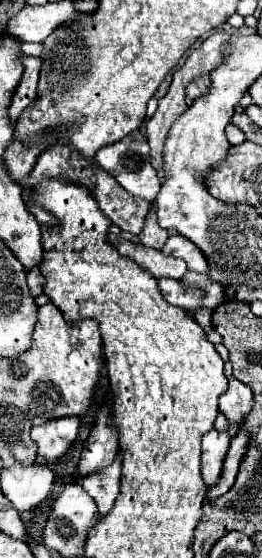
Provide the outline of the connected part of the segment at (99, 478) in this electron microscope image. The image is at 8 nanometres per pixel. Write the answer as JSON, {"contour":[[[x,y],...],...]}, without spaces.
{"contour":[[[117,455],[113,465],[109,465],[103,471],[91,473],[79,481],[87,489],[87,493],[95,499],[99,517],[107,515],[109,509],[113,507],[117,493],[119,493],[119,479],[121,479],[121,463],[119,463],[119,455]]]}

